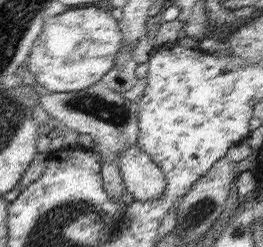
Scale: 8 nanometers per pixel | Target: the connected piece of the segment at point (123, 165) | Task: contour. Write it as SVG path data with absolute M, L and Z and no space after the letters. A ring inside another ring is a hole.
M130 147L120 153L118 165L125 189L135 200L143 202L163 196L167 187L163 170L142 147Z

